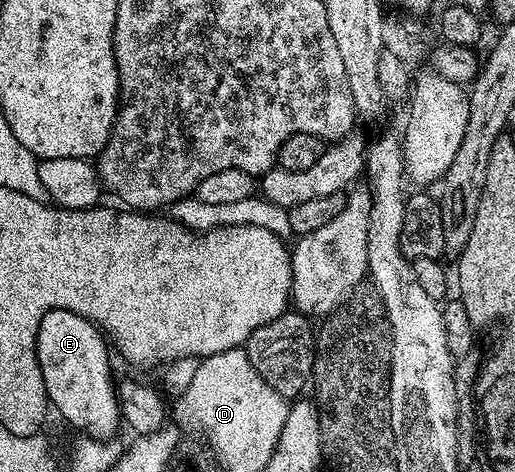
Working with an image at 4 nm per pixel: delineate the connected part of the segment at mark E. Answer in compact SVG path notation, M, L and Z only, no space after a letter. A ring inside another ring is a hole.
M53 309L45 313L45 317L37 329L35 348L41 377L45 381L48 404L54 410L56 407L60 417L69 426L76 427L84 436L104 441L114 440L116 438L115 430L121 427L119 397L116 384L114 382L111 384L111 359L107 356L109 343L102 330L77 313L65 309Z

